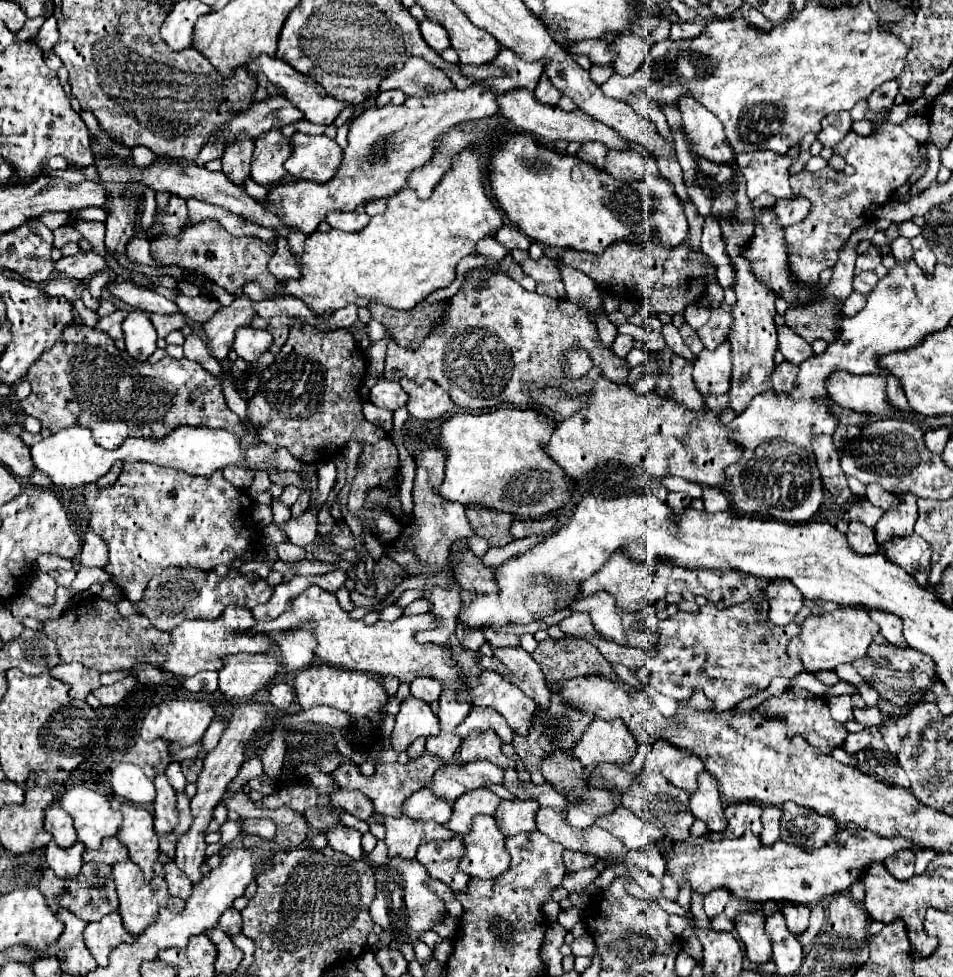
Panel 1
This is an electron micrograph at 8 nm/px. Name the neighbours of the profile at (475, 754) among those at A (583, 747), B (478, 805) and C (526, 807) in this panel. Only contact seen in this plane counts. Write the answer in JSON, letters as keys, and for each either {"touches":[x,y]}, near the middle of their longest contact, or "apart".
{"A":"apart","B":"apart","C":"apart"}

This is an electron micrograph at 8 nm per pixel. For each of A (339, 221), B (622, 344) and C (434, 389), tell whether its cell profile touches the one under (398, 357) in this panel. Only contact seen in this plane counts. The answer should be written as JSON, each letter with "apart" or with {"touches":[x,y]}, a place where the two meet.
{"A":"apart","B":{"touches":[615,355]},"C":{"touches":[431,380]}}

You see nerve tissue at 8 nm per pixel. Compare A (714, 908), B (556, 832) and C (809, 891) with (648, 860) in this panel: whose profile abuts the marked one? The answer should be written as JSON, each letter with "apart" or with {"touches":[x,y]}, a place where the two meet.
{"A":"apart","B":{"touches":[625,856]},"C":{"touches":[663,858]}}

